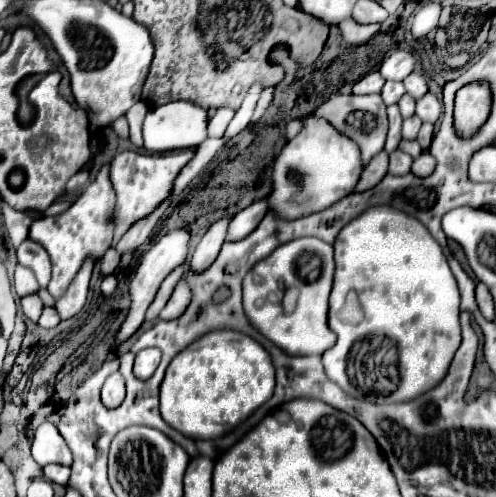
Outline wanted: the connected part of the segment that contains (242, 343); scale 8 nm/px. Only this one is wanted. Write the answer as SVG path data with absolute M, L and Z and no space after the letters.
M212 330L194 342L198 344L192 348L186 346L166 368L166 376L160 386L160 414L178 432L194 440L212 440L230 432L272 396L274 366L270 354L256 340L236 330Z

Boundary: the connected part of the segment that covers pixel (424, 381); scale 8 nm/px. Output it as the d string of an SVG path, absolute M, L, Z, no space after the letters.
M370 208L342 228L334 242L336 274L330 292L328 324L336 332L336 344L322 354L322 362L330 380L334 380L346 394L370 400L374 404L406 402L420 396L426 388L434 388L454 358L460 344L458 322L458 286L442 254L440 244L426 232L426 226L394 212L394 208Z

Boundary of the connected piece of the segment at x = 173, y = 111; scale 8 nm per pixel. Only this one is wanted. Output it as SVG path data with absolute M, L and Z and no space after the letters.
M176 100L158 108L150 108L144 120L144 148L148 152L168 152L180 148L196 148L208 138L208 108L190 102Z

